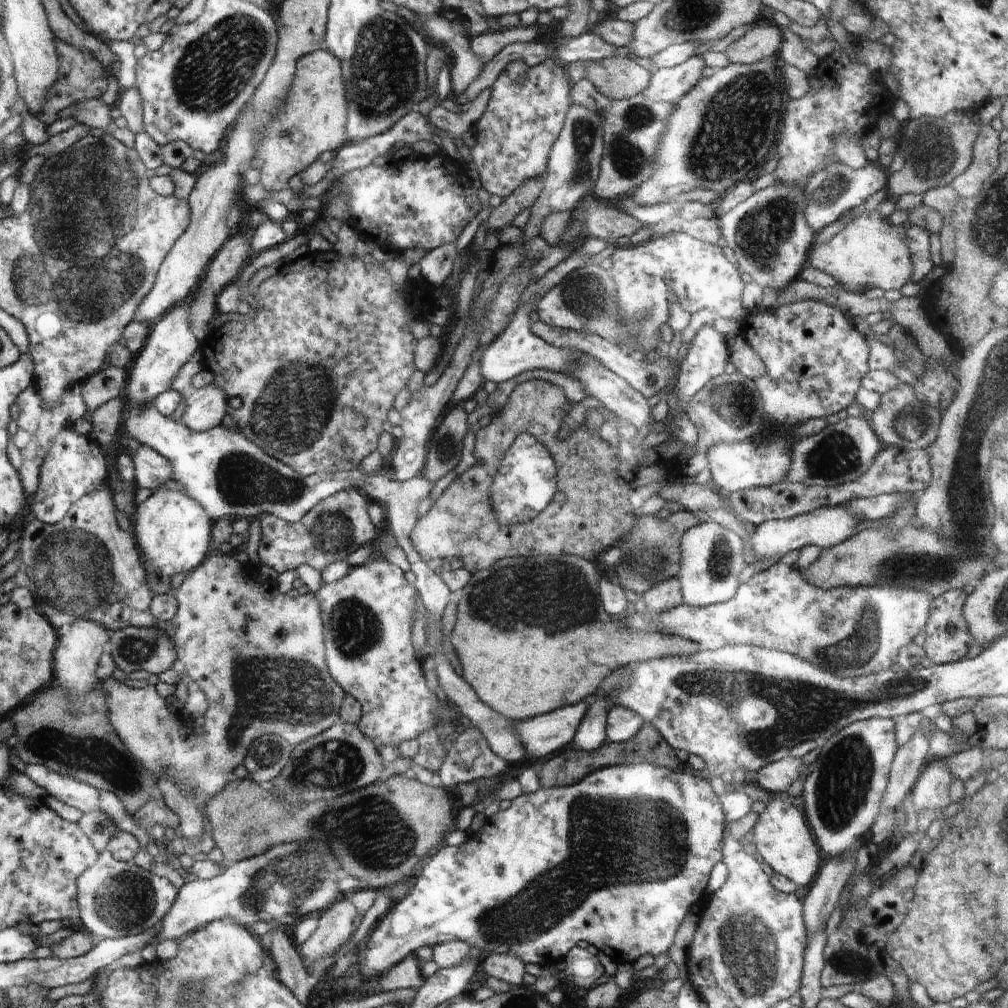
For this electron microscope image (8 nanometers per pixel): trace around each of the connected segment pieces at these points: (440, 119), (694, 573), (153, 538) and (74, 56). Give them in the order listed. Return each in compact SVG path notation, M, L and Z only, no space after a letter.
M485 88L478 94L476 101L473 102L471 109L467 112L461 111L460 113L455 113L437 104L429 112L428 122L434 128L445 130L448 134L452 134L454 138L460 138L469 129L473 130L474 124L485 113L491 94L492 88Z
M704 519L704 524L694 526L682 538L682 568L677 574L682 590L683 604L700 608L728 602L737 591L740 572L745 568L743 559L744 541L734 531Z
M163 488L152 491L150 498L136 505L131 522L138 546L142 546L142 558L146 558L153 596L169 592L174 574L188 574L208 554L213 520L198 502L180 491Z
M57 36L56 42L61 60L61 77L58 78L57 85L50 90L46 108L37 116L48 126L52 122L58 122L58 118L62 118L62 110L66 110L68 106L77 105L86 98L100 98L102 94L106 94L106 90L110 90L111 74L106 71L106 66L102 66L102 62L98 62L98 59L94 58L90 52L80 50L70 43L62 42Z

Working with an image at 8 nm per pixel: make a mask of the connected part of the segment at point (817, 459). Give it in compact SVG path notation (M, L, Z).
M847 417L836 424L828 424L815 434L805 435L792 450L790 470L784 481L806 486L840 486L858 480L877 458L882 444L866 417Z

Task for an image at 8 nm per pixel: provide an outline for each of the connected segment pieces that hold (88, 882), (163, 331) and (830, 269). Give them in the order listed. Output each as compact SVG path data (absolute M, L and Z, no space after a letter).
M108 848L102 850L94 866L81 874L77 890L78 902L82 900L79 927L86 928L96 940L134 936L155 928L180 892L168 878L155 876L133 862L116 860Z
M188 300L180 301L165 315L151 325L151 332L146 339L142 352L138 354L132 370L128 373L127 389L130 402L134 406L144 406L154 402L154 399L165 390L170 389L178 370L188 362L199 350L198 339L190 330L190 312Z
M878 210L865 211L834 234L826 244L810 251L808 262L817 270L826 272L840 284L842 290L864 293L867 289L900 290L910 281L913 262L907 244L907 226L886 222Z

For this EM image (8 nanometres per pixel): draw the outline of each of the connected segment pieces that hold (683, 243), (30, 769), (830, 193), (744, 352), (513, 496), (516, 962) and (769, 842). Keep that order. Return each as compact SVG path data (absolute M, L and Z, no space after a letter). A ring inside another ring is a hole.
M668 233L644 244L628 246L627 248L616 247L616 252L612 254L612 267L608 270L614 276L616 288L618 288L618 302L624 316L624 326L628 328L628 338L632 337L633 342L638 342L638 346L642 346L642 350L650 352L659 345L663 345L664 341L661 337L662 326L668 322L670 318L670 300L668 296L672 293L676 296L677 301L683 305L683 309L691 315L698 310L708 309L710 312L716 312L714 316L722 316L722 318L736 318L740 320L747 312L742 307L742 290L744 290L745 282L741 279L742 273L737 266L733 265L722 248L714 246L707 242L702 242L690 234ZM666 274L670 274L672 279L671 285L666 285Z
M27 764L22 770L34 784L41 786L46 791L46 795L54 796L64 804L69 804L78 808L83 814L100 811L100 798L98 790L82 784L79 780L66 778L52 772L48 765Z
M844 163L830 164L828 168L814 174L805 184L806 188L806 220L816 234L824 226L837 221L844 212L866 202L868 196L887 186L888 173L878 163L868 163L860 170L854 170Z
M743 336L735 337L734 344L730 345L729 361L748 380L755 381L765 373L764 362Z
M520 434L506 450L502 466L490 486L490 506L502 524L532 521L544 510L557 491L557 466L547 448L530 434Z
M504 952L502 954L485 954L482 957L482 966L488 976L508 982L511 988L524 984L522 976L525 963L522 958Z
M774 796L766 809L758 816L752 828L753 844L758 850L758 859L769 872L782 874L793 880L798 887L806 886L819 872L820 848L807 825L804 813L796 809L788 800Z

